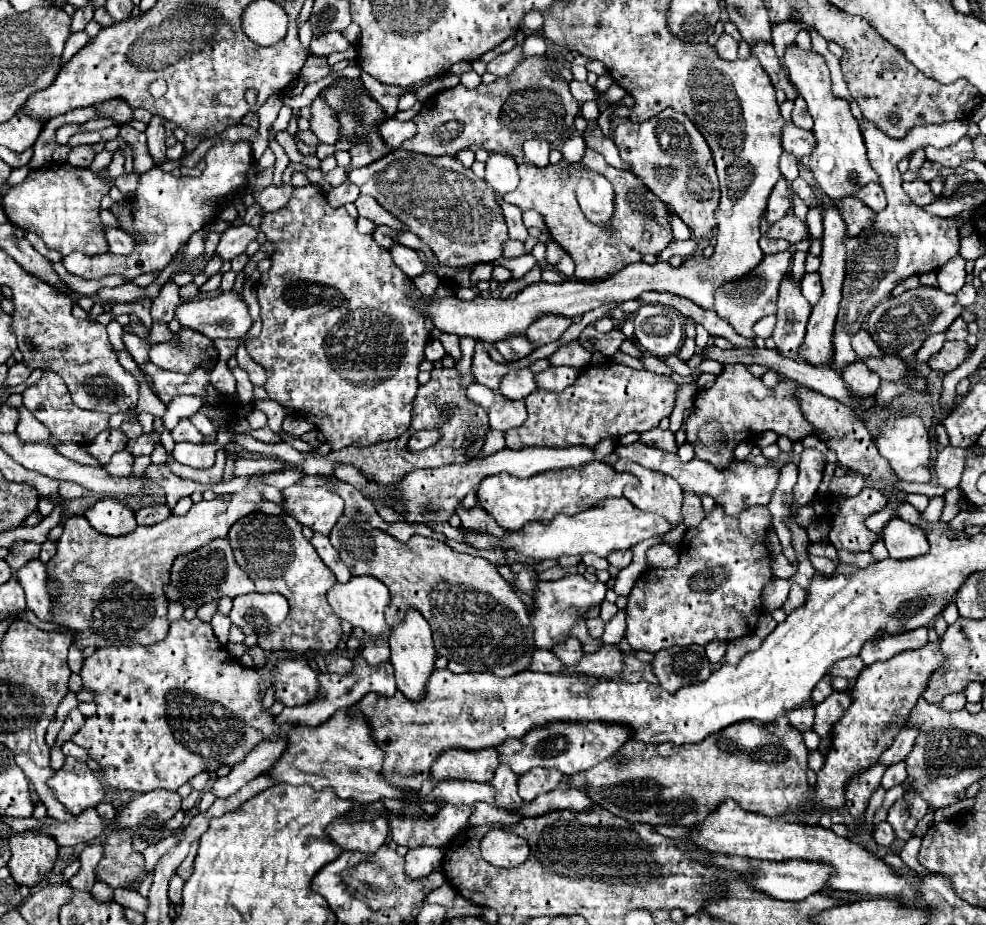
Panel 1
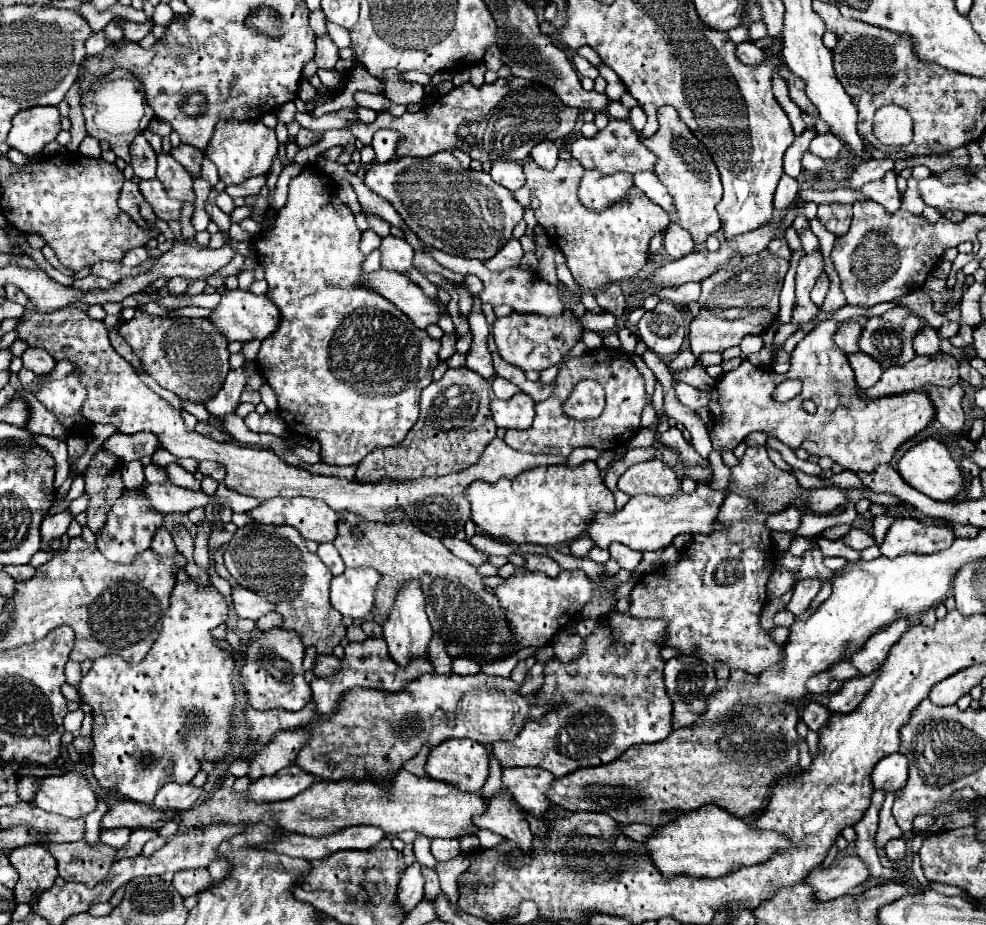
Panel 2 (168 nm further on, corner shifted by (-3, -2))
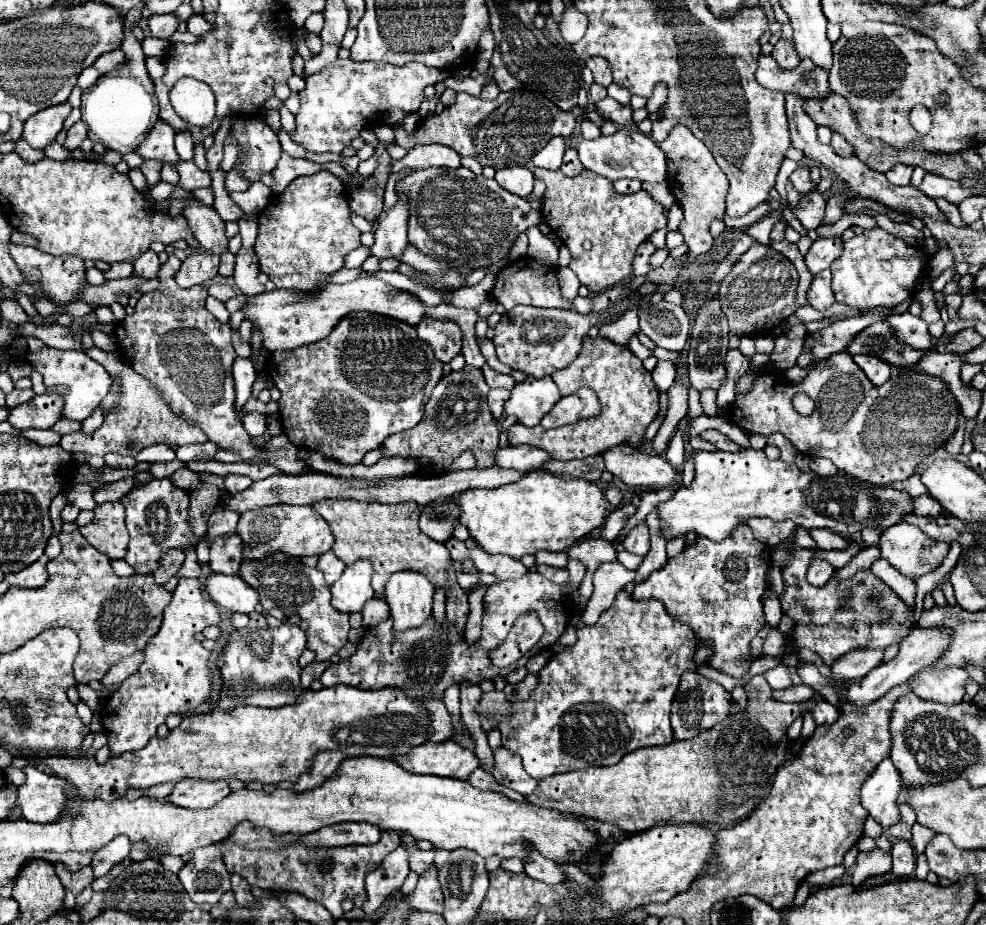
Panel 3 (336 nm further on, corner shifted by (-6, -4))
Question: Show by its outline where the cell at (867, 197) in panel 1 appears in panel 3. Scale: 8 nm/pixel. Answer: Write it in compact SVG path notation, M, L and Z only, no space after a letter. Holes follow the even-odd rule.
M895 165L891 171L887 171L887 179L891 181L891 185L907 185L911 179L913 167L907 165Z

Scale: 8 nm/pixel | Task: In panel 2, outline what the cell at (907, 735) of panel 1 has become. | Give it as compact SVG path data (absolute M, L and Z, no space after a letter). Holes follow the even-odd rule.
M892 753L884 757L880 763L876 763L870 781L874 789L882 789L884 793L896 793L904 789L906 777L908 777L908 759L904 759L904 755L900 753Z

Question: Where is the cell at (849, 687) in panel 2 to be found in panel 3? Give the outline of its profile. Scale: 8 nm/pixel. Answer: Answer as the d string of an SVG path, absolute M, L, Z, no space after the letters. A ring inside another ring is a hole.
M915 629L907 639L901 641L901 647L899 647L899 653L895 659L875 667L871 673L867 673L867 677L863 677L861 681L855 681L849 691L847 691L847 703L851 705L857 705L857 707L863 707L863 705L869 705L873 703L875 699L883 697L891 687L907 681L909 677L913 677L919 669L935 663L939 659L939 655L945 651L947 647L947 639L949 633L947 631L935 631L935 629Z

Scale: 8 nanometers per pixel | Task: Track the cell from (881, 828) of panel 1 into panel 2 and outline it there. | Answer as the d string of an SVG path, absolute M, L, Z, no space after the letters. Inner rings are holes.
M890 839L886 845L886 857L890 861L902 861L906 855L906 841L904 839Z

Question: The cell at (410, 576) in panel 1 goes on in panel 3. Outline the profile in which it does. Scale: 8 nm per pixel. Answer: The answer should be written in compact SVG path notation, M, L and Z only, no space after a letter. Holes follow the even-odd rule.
M325 499L315 503L313 507L329 525L335 535L333 553L345 563L353 565L359 559L369 559L373 563L373 589L375 597L383 599L385 583L397 571L417 571L423 573L433 585L439 585L447 591L447 565L451 561L447 547L443 543L431 541L431 537L423 535L417 527L419 507L417 503L397 503L397 505L383 505L383 503L367 503L367 501L335 501Z

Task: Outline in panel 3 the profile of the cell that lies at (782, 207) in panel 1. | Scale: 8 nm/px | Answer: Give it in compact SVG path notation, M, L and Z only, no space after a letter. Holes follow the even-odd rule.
M799 167L799 169L789 177L789 181L791 181L793 189L795 189L799 195L803 195L803 193L807 193L807 191L813 189L811 177L809 177L809 169L801 169L801 167Z

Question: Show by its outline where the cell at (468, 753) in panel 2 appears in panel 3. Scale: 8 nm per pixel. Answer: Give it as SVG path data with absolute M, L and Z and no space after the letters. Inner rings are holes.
M427 741L411 749L411 753L395 757L395 761L417 775L439 775L439 777L455 777L469 779L469 775L479 767L479 759L473 751L463 749L455 741L433 743Z

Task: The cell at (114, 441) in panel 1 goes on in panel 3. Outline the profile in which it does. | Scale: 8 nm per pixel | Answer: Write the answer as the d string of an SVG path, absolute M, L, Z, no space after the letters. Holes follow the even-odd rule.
M119 501L101 503L95 507L95 517L89 525L79 529L83 537L101 553L123 559L127 553L127 527L125 527L125 509Z

